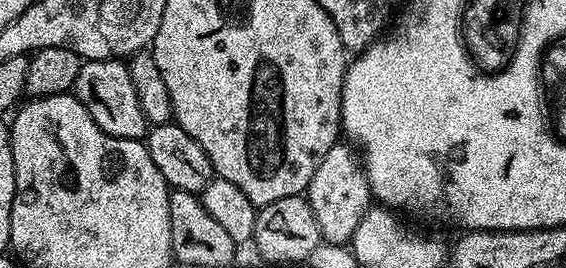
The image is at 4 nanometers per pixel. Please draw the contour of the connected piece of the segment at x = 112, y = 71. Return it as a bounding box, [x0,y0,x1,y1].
[74,58,150,140]

